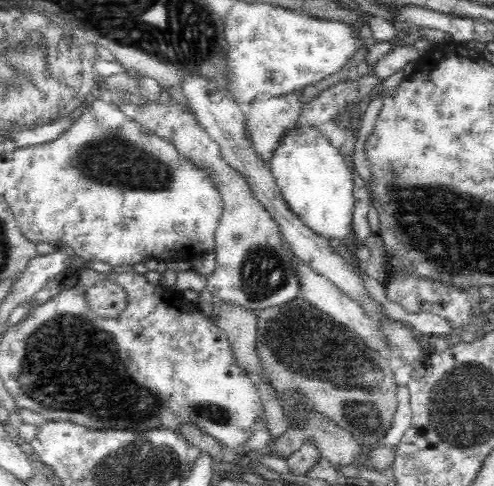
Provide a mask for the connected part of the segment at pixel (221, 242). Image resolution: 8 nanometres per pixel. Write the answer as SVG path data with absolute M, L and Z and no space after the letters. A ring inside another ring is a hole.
M151 103L145 109L137 109L137 119L147 132L158 135L160 138L171 142L176 150L189 162L195 163L216 185L224 201L223 215L219 225L215 230L215 255L216 265L214 271L206 277L205 291L209 291L216 299L223 303L238 304L239 307L246 308L252 312L259 312L270 307L277 307L283 303L295 299L299 293L301 284L297 278L297 260L293 259L293 252L289 245L285 243L282 232L279 231L278 224L274 222L273 216L259 203L258 198L250 190L246 178L241 172L235 171L230 164L222 158L221 148L214 139L197 124L198 119L193 114L183 111L177 105L155 105Z

